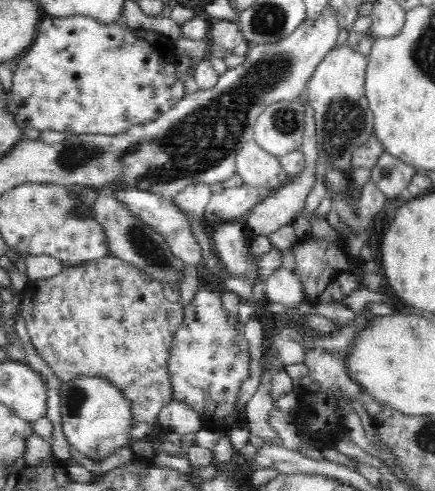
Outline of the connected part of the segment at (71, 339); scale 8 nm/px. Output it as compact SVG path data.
M113 255L102 257L101 260L94 263L83 265L79 268L64 268L61 273L51 277L51 279L33 280L30 279L25 288L21 291L21 316L25 319L25 329L29 334L29 341L33 344L39 357L48 363L52 369L55 377L66 384L67 381L73 380L77 376L100 376L108 383L117 389L120 389L121 395L129 402L129 409L132 412L132 423L145 423L154 424L157 426L157 418L163 407L171 403L171 384L168 379L167 360L170 353L171 341L175 331L179 329L183 323L183 307L178 302L171 303L167 301L164 295L164 288L162 285L147 275L144 270L139 269L137 266L129 264Z

